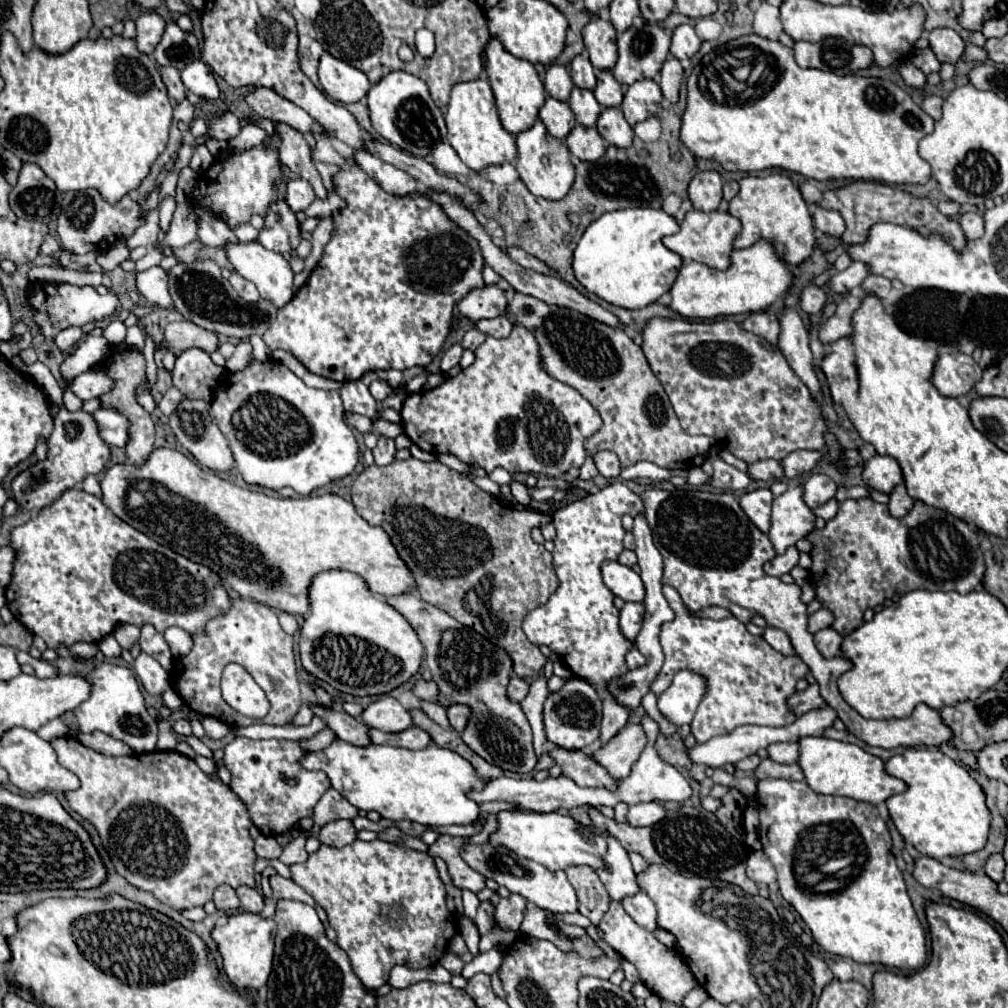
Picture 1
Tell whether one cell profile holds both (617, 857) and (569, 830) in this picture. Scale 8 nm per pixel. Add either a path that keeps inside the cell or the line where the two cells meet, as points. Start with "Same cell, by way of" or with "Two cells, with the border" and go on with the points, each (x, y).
Two cells, with the border (597, 870), (604, 868), (606, 871), (611, 872), (611, 867), (604, 861), (604, 855), (606, 855), (606, 853), (608, 852), (608, 842), (602, 834)

